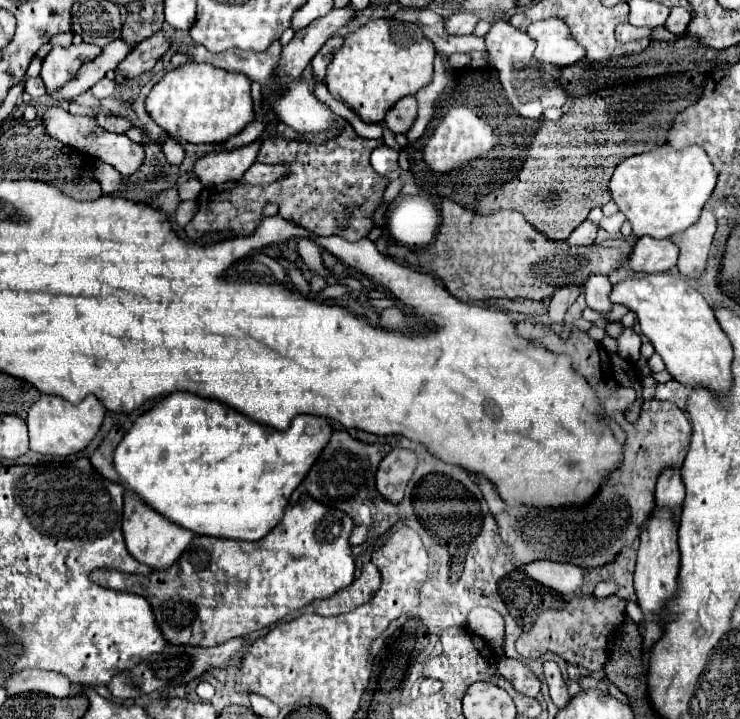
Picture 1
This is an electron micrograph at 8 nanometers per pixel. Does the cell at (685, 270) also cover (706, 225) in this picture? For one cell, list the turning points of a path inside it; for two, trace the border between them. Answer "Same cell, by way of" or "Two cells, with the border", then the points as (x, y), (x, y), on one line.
Same cell, by way of (693, 247)

